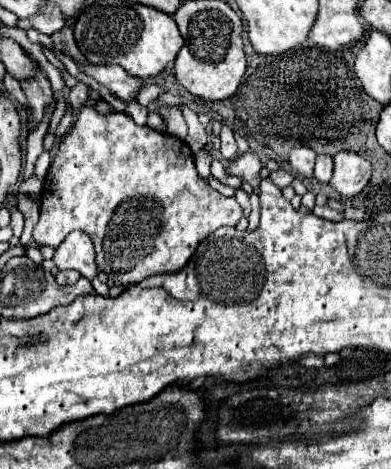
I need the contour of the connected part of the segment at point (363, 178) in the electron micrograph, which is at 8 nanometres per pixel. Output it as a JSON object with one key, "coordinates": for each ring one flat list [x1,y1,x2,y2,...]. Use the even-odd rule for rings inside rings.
{"coordinates":[[340,151,334,155,334,175,330,185,344,197,358,195,370,181,372,167,354,151]]}

